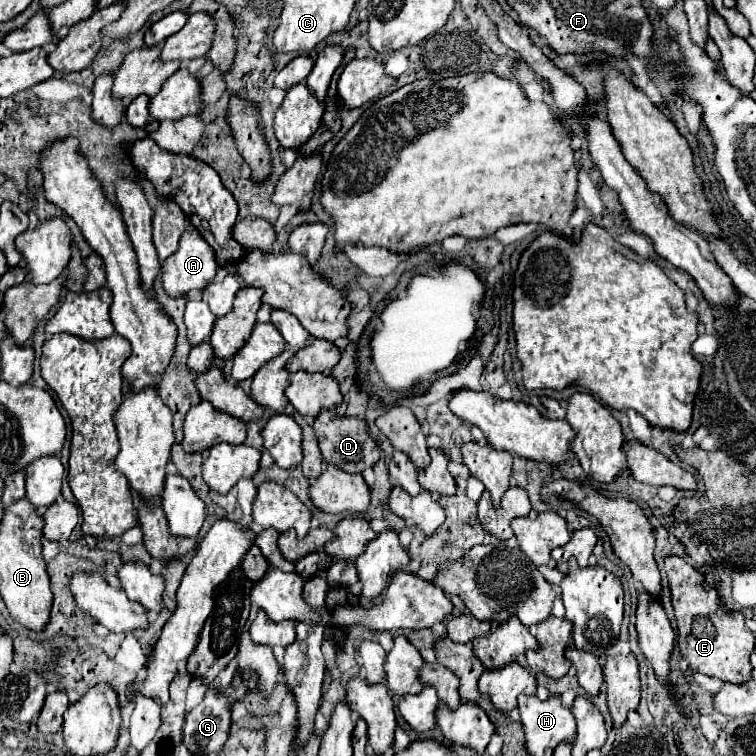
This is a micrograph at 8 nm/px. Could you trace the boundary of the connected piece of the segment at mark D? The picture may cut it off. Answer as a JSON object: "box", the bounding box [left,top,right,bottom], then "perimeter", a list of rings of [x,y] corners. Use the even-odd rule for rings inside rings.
{"box":[314,409,380,473],"perimeter":[[[322,409],[322,413],[314,421],[314,433],[320,441],[320,451],[324,459],[348,473],[362,473],[364,469],[374,467],[374,463],[380,459],[380,447],[368,435],[368,425],[362,419],[340,417],[328,409]]]}

